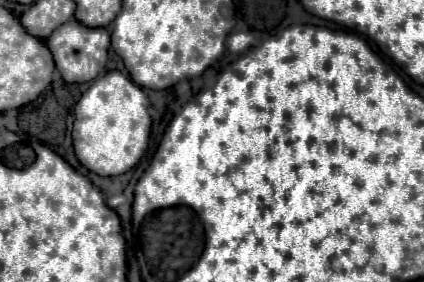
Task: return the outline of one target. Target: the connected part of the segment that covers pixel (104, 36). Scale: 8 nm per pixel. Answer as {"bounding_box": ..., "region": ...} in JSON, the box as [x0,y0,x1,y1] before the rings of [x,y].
{"bounding_box":[48,19,110,83],"region":[[[70,19],[68,23],[60,25],[50,37],[48,47],[54,55],[56,69],[62,73],[66,83],[84,83],[98,77],[104,57],[108,57],[110,47],[110,31],[106,27],[86,27],[76,19]]]}

